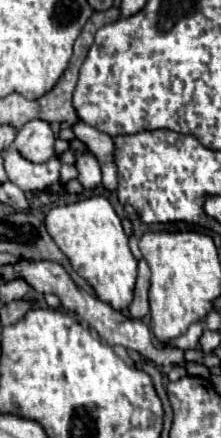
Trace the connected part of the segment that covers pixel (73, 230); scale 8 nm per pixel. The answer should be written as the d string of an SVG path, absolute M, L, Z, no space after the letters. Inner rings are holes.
M96 195L72 205L54 207L46 215L46 229L62 253L68 257L74 271L86 279L100 301L108 303L116 311L128 309L134 297L138 263L130 253L128 237L122 229L120 217L106 197Z

